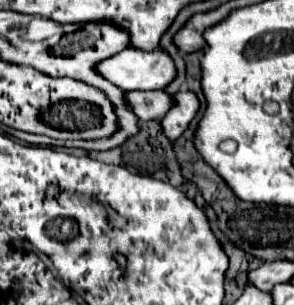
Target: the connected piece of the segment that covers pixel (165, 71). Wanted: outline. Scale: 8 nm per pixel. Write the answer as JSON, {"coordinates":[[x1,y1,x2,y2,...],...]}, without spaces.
{"coordinates":[[128,47,122,55,100,63,100,73,122,89,146,91,168,87,176,79,176,65,164,49,140,51]]}

